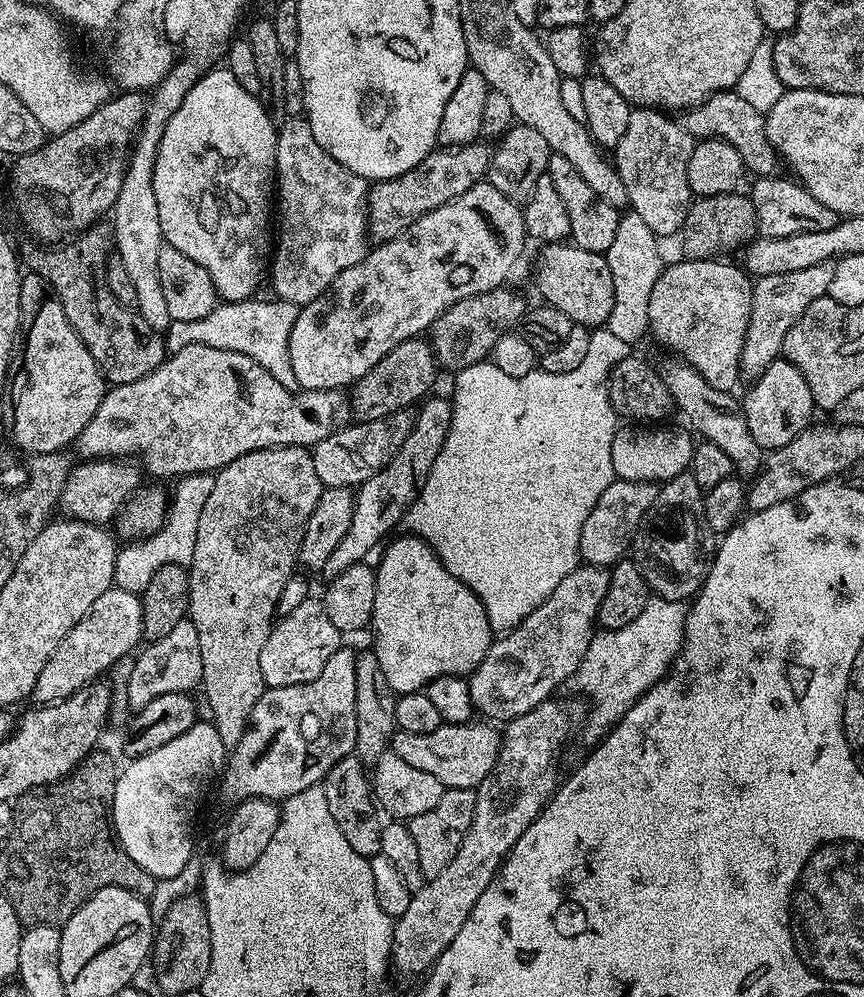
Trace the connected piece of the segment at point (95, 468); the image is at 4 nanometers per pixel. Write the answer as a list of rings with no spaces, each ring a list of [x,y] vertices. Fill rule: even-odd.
[[[128,458],[86,460],[77,463],[71,469],[64,489],[61,490],[59,511],[64,511],[61,513],[67,514],[73,520],[81,520],[87,524],[107,525],[115,521],[121,508],[128,503],[137,488],[141,487],[140,476],[142,477],[141,469]]]

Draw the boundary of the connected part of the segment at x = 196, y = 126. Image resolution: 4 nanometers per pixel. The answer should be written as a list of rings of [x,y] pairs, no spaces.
[[[216,66],[205,72],[196,85],[182,98],[182,106],[174,110],[170,122],[166,122],[162,142],[158,146],[158,154],[154,162],[154,198],[158,198],[158,222],[162,222],[162,234],[165,244],[174,246],[174,250],[182,250],[186,258],[190,258],[198,266],[210,274],[210,282],[214,282],[216,295],[221,301],[239,301],[246,300],[257,295],[256,287],[260,283],[265,283],[266,273],[270,268],[270,253],[274,248],[274,236],[268,227],[274,224],[274,200],[270,195],[270,189],[274,184],[276,175],[276,133],[277,125],[272,125],[273,117],[260,103],[260,97],[255,92],[245,90],[238,83],[238,78],[230,74],[227,66]]]

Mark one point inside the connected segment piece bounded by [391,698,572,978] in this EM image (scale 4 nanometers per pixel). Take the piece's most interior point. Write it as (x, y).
(524, 778)

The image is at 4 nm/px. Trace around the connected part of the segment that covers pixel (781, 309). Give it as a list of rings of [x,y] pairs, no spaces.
[[[834,263],[809,266],[806,270],[790,270],[790,274],[770,274],[761,276],[752,285],[752,309],[750,310],[750,326],[746,330],[746,338],[742,342],[742,358],[740,370],[745,377],[760,376],[782,356],[782,342],[786,338],[786,330],[802,318],[806,306],[820,296],[828,294],[830,278],[834,276]]]

